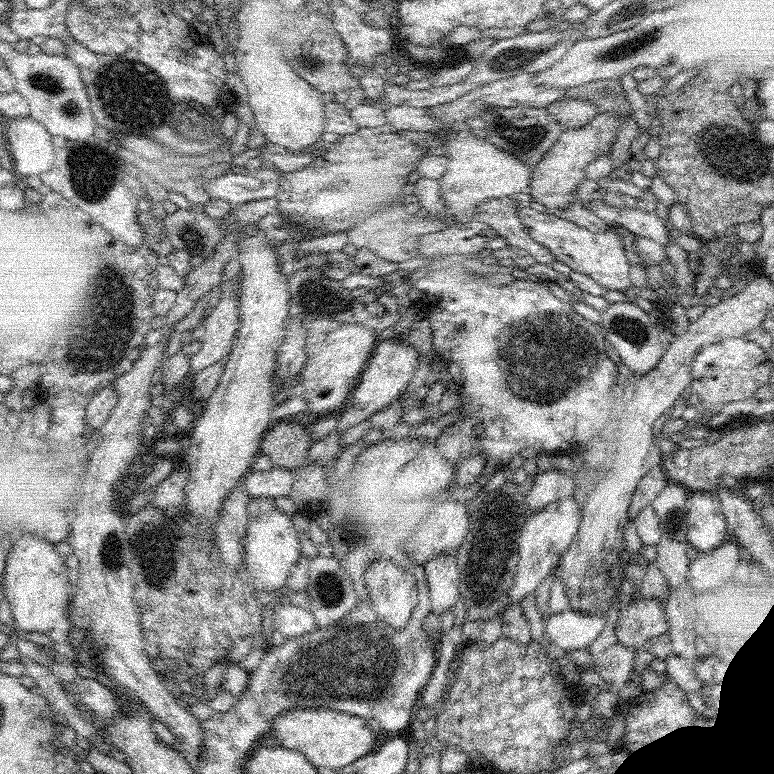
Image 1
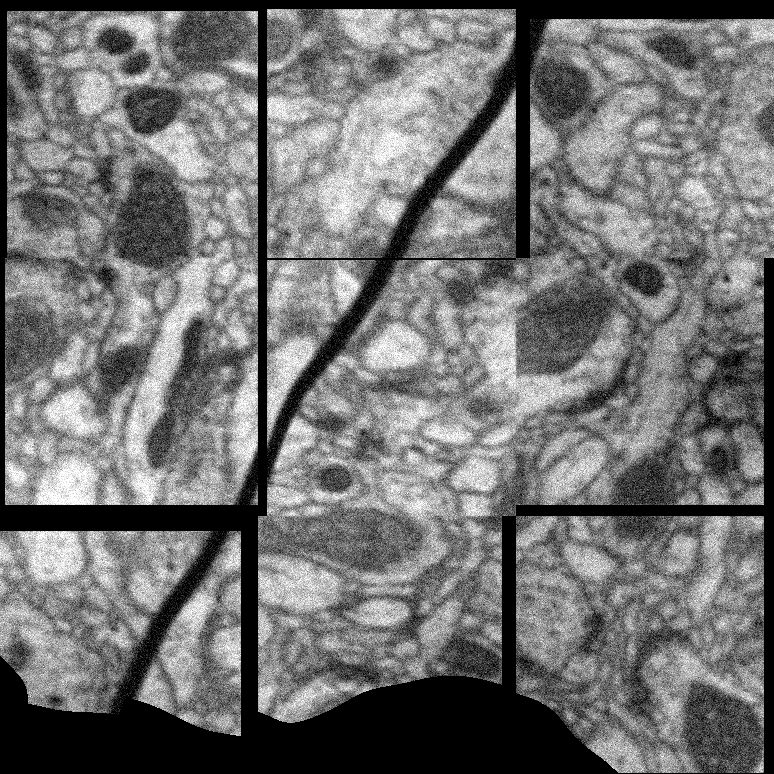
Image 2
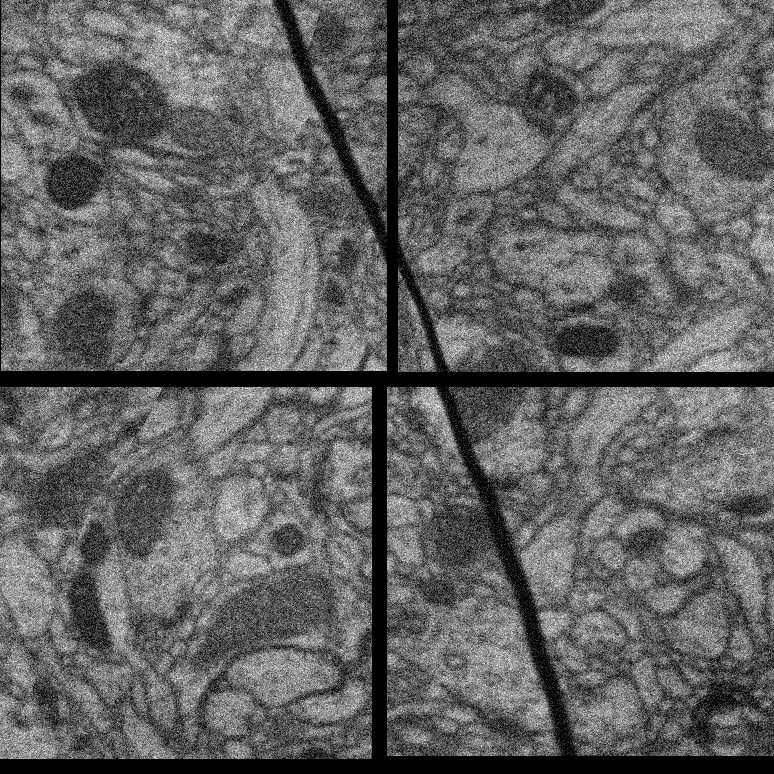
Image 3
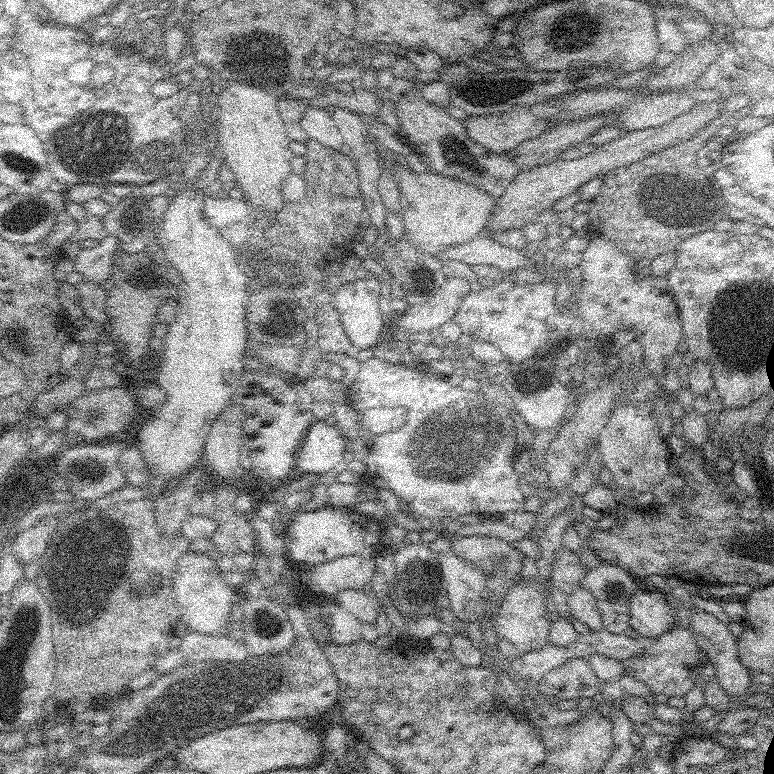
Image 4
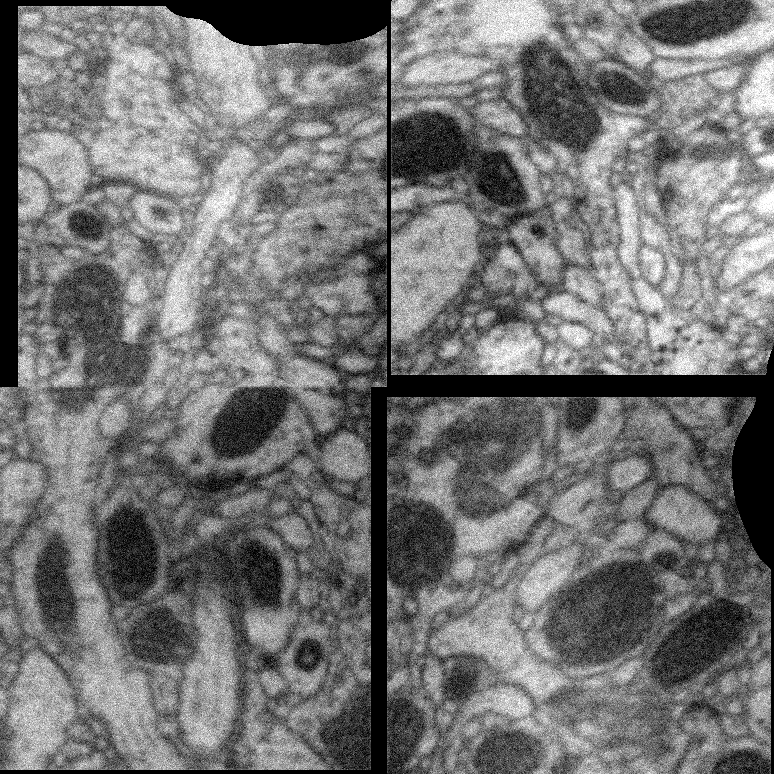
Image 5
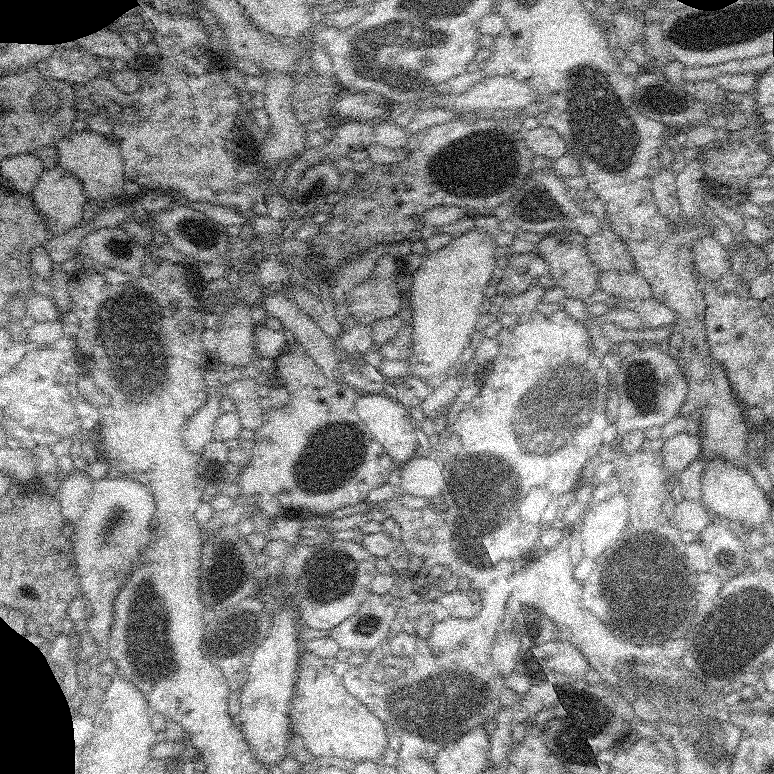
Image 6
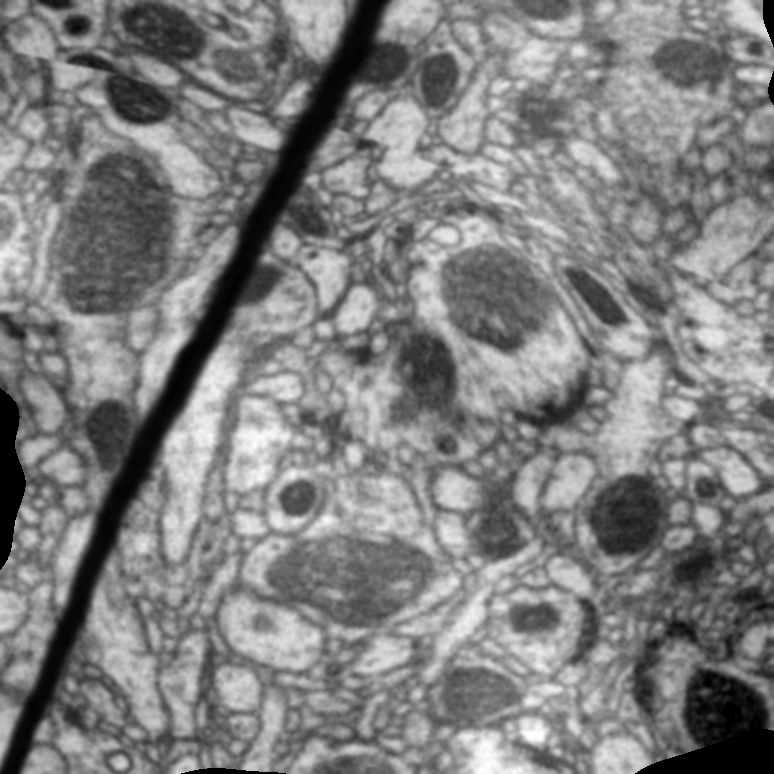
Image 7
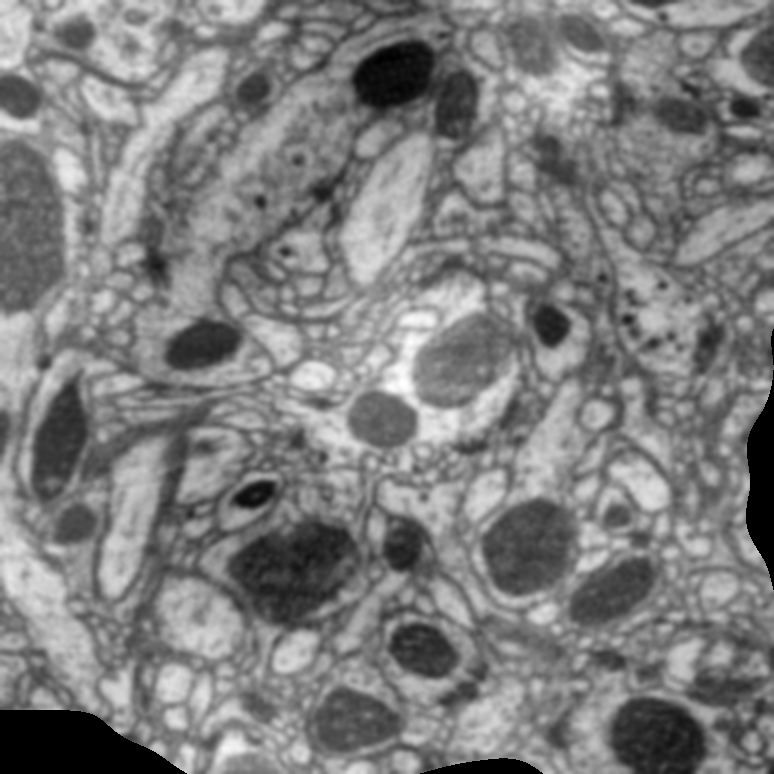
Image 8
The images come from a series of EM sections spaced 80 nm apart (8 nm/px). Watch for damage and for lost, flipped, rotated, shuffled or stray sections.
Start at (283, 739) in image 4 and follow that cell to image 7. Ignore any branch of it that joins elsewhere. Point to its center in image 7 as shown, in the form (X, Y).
(248, 624)

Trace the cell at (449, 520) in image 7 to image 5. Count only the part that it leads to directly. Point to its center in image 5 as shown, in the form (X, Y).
(433, 675)

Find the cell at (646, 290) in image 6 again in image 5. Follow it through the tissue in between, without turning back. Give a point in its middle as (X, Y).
(584, 287)

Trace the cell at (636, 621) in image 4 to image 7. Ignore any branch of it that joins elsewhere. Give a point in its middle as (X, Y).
(740, 479)

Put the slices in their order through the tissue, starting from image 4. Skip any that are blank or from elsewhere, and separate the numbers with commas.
4, 3, 1, 2, 7, 8, 5, 6

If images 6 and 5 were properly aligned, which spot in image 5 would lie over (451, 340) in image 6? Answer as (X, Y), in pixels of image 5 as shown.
(414, 331)

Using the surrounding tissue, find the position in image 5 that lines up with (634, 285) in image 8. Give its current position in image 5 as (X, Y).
(660, 328)

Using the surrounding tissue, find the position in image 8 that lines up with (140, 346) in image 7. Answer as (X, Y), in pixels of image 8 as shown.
(39, 348)

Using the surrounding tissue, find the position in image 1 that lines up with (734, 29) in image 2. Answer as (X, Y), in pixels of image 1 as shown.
(666, 58)

